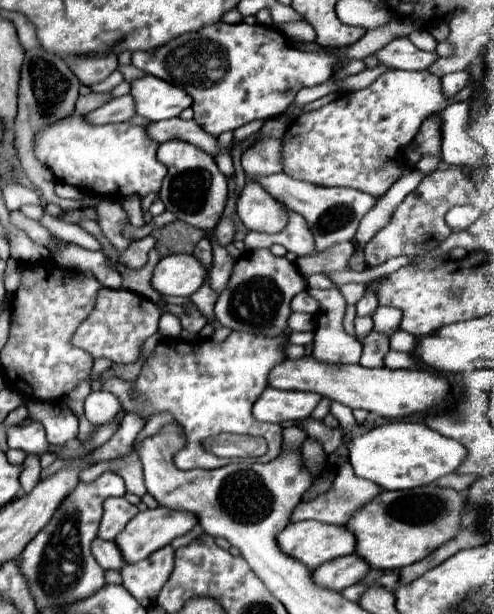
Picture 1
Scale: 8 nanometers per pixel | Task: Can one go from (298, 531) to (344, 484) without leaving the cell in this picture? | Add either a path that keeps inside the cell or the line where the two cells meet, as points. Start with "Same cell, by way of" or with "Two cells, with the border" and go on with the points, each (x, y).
Two cells, with the border (291, 521), (297, 522), (306, 520), (317, 520), (318, 522), (323, 522), (324, 524), (345, 526)

